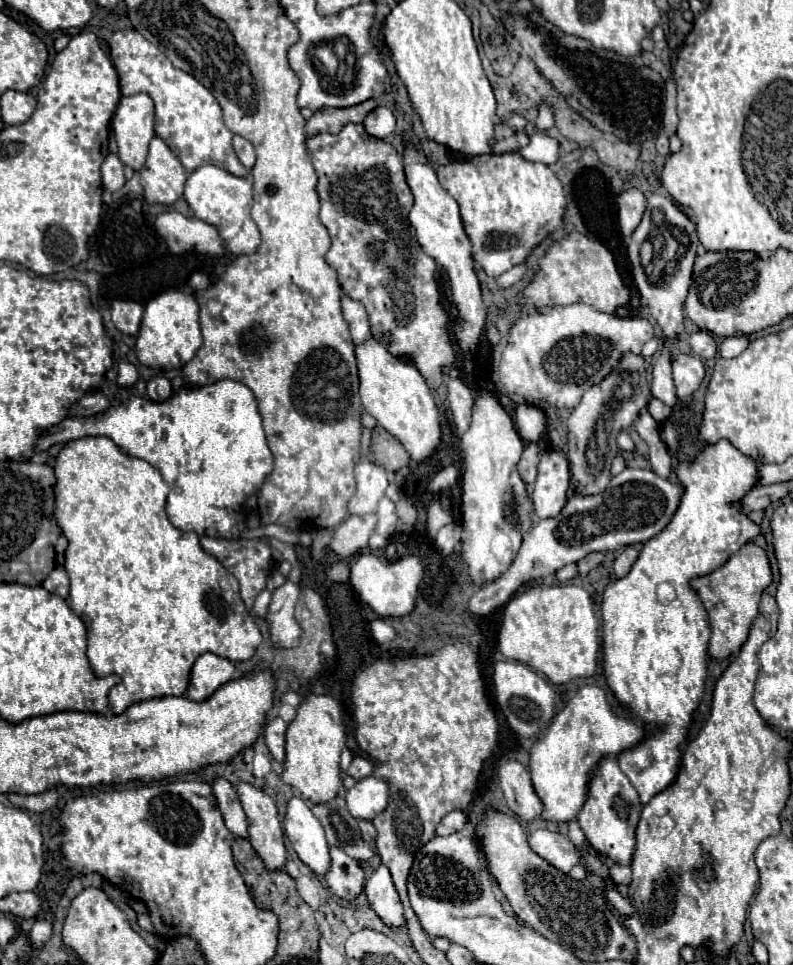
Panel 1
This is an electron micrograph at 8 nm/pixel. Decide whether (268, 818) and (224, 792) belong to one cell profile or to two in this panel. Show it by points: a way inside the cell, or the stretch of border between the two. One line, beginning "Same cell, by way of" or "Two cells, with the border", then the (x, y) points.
Two cells, with the border (235, 787), (240, 802), (242, 803), (242, 808), (244, 809), (244, 812), (247, 816), (249, 839)

